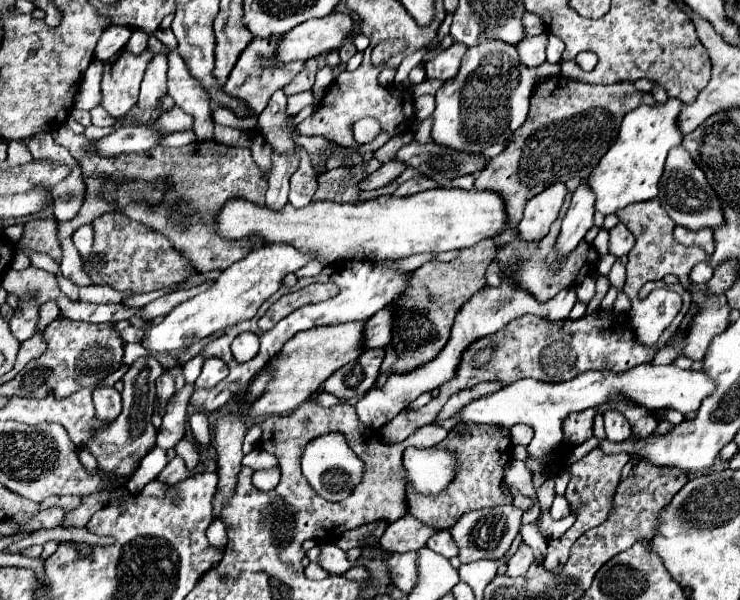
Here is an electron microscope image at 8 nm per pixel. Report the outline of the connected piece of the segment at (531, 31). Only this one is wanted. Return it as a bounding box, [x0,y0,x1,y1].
[523,13,545,35]

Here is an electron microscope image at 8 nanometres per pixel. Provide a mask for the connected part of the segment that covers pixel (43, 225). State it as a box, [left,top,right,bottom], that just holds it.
[21,219,63,261]

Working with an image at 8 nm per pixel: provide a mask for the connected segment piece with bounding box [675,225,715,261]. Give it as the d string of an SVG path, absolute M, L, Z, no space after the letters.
M675 227L675 239L681 245L687 247L701 247L707 253L707 261L711 259L715 251L714 232L711 229L701 229L701 231L687 231L684 227Z

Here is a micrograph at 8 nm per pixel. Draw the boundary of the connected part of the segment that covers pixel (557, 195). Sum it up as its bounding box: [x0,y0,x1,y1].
[519,183,569,241]

